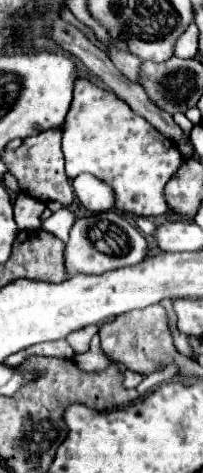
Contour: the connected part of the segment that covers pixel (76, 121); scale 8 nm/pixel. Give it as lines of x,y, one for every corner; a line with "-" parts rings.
76,78
74,82
74,100
62,126
62,152
68,178
82,172
100,178
114,190
114,206
138,216
164,216
170,210
164,198
164,184
186,164
186,158
170,138
134,114
114,92
102,90
86,78

